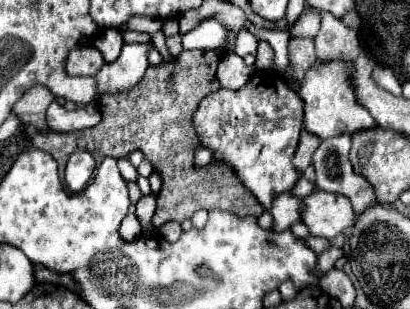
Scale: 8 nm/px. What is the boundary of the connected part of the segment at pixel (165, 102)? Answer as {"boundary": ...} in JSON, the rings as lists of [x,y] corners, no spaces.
{"boundary":[[[184,50],[172,60],[164,60],[158,66],[148,66],[144,78],[126,92],[108,94],[98,100],[98,110],[102,114],[100,124],[76,132],[54,132],[38,130],[24,124],[24,134],[34,148],[50,152],[60,170],[64,182],[64,168],[72,152],[88,150],[100,164],[104,156],[128,158],[130,152],[140,150],[144,158],[162,176],[162,190],[156,200],[156,214],[152,218],[154,226],[160,228],[166,222],[190,220],[196,210],[228,210],[232,214],[252,214],[260,216],[264,208],[260,202],[244,188],[236,172],[228,164],[220,164],[210,170],[200,170],[194,166],[194,152],[202,146],[196,134],[192,116],[200,100],[216,90],[220,82],[216,78],[216,66],[220,64],[226,50]]]}

